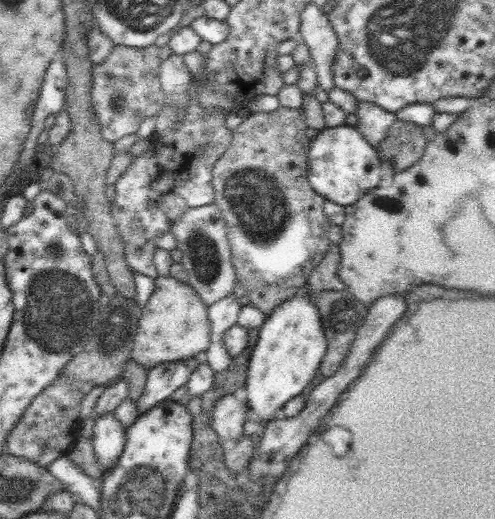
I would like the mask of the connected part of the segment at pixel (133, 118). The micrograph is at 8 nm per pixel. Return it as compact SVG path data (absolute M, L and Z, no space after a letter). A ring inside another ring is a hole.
M156 44L143 48L116 45L103 63L93 65L91 101L105 140L114 143L136 133L143 120L159 113L165 101L159 79L160 65Z

